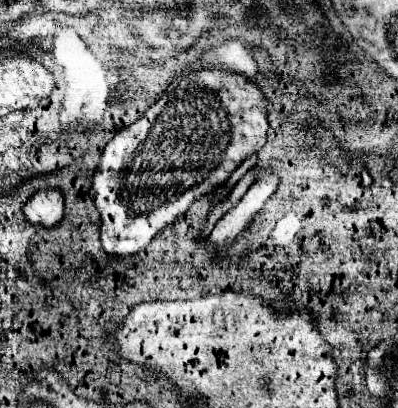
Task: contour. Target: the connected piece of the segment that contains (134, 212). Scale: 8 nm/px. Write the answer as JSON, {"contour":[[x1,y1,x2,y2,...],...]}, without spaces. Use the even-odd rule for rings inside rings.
{"contour":[[196,72,194,76,196,76,196,82,188,84,184,92,176,92,174,96,172,96,172,92,166,92,166,96,160,98,156,104,152,104,144,112,144,116,140,120,136,120,132,126,122,128,102,150,100,164,98,164,98,168,94,172,94,178,92,178,90,196,94,198,94,204,96,204,98,212,100,212,100,240,102,240,102,248,104,248,104,252,108,256,132,256,132,254,144,250,152,242,152,238,158,232,162,232,162,228,174,224,180,216,184,216,188,212,188,208,196,200,212,194,220,184,224,184,228,180,230,172,234,168,238,168,238,164,246,156,258,152,266,144,266,132,268,132,268,120,266,120,268,112,266,112,266,106,268,106,268,98,264,96,264,92,256,84,252,84,246,76,242,76,238,72]]}

